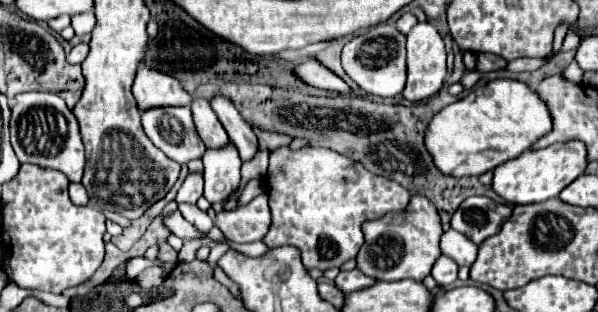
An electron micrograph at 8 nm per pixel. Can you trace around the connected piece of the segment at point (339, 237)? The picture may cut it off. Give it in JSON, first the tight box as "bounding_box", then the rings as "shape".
{"bounding_box":[263,147,409,269],"shape":[[[277,147],[269,155],[267,169],[267,195],[271,207],[271,227],[265,235],[263,243],[267,247],[293,245],[301,249],[301,259],[307,269],[331,269],[341,267],[345,261],[353,259],[363,243],[361,223],[369,219],[379,219],[389,211],[403,209],[409,203],[409,191],[401,187],[397,181],[387,177],[377,177],[369,173],[361,163],[325,147],[301,147],[297,151],[289,147]]]}

